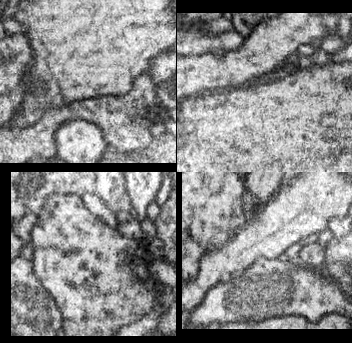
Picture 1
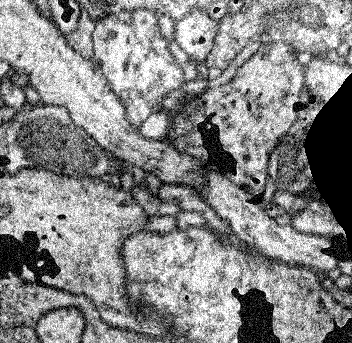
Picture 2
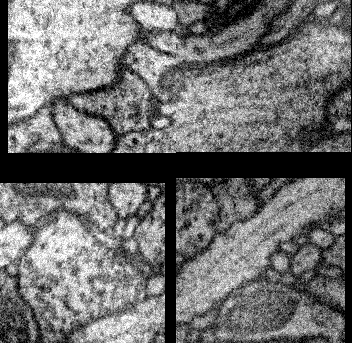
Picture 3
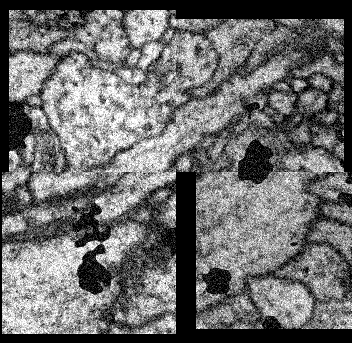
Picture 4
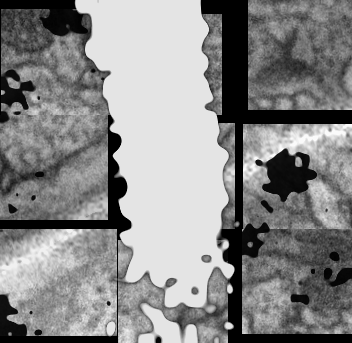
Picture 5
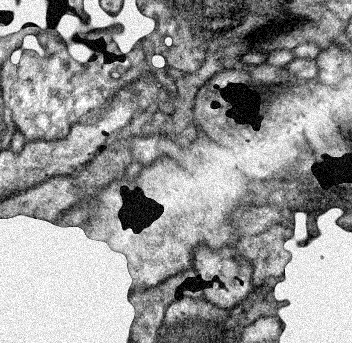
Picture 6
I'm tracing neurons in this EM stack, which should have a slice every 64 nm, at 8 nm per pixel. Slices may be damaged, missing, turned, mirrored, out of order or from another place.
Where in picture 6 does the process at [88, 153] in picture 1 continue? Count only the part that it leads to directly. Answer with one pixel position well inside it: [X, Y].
[225, 276]

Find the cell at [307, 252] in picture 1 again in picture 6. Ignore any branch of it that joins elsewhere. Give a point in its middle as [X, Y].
[306, 68]

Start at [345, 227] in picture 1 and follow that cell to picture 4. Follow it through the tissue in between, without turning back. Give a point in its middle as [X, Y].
[320, 82]

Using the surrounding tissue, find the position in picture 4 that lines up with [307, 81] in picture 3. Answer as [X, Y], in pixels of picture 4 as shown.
[132, 262]

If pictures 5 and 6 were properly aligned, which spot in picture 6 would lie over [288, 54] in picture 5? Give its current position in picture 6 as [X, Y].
[288, 9]

